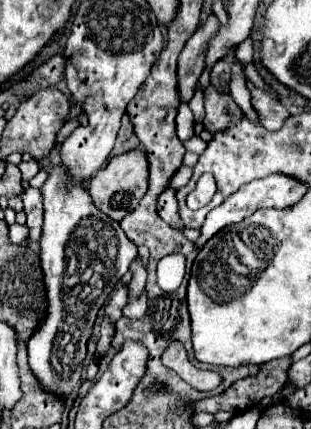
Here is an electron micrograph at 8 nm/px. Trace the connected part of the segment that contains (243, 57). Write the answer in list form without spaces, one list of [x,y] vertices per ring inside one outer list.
[[[248,36],[238,48],[236,48],[236,58],[240,64],[248,64],[254,60],[254,40],[252,36]]]

